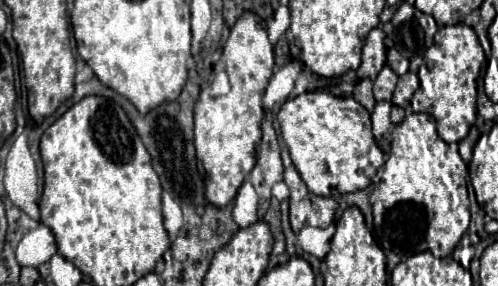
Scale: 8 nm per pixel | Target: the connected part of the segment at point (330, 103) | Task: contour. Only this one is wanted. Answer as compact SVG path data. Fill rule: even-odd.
M327 89L298 94L284 102L278 112L278 122L290 158L312 194L338 198L364 190L384 164L384 152L372 136L370 112L360 110L360 104L352 96L334 96Z

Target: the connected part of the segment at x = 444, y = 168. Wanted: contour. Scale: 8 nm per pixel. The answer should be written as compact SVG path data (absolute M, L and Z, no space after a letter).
M408 112L404 122L394 126L390 134L388 160L379 183L370 194L370 204L374 210L374 236L384 250L392 250L402 260L424 250L430 250L437 258L444 258L454 250L470 224L470 202L466 190L468 166L460 154L454 148L450 150L450 144L438 136L432 116L426 112L420 112L418 116L416 114L418 112Z

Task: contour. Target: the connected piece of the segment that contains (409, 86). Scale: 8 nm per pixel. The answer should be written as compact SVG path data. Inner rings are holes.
M406 72L404 76L400 76L398 84L396 84L396 90L394 90L394 96L392 96L392 104L408 106L410 98L418 90L418 86L420 86L420 80L414 72Z

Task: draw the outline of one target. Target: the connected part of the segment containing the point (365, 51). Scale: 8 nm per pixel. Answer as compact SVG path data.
M374 28L362 48L362 64L356 70L358 78L376 78L380 68L386 64L386 46L384 46L384 32Z

